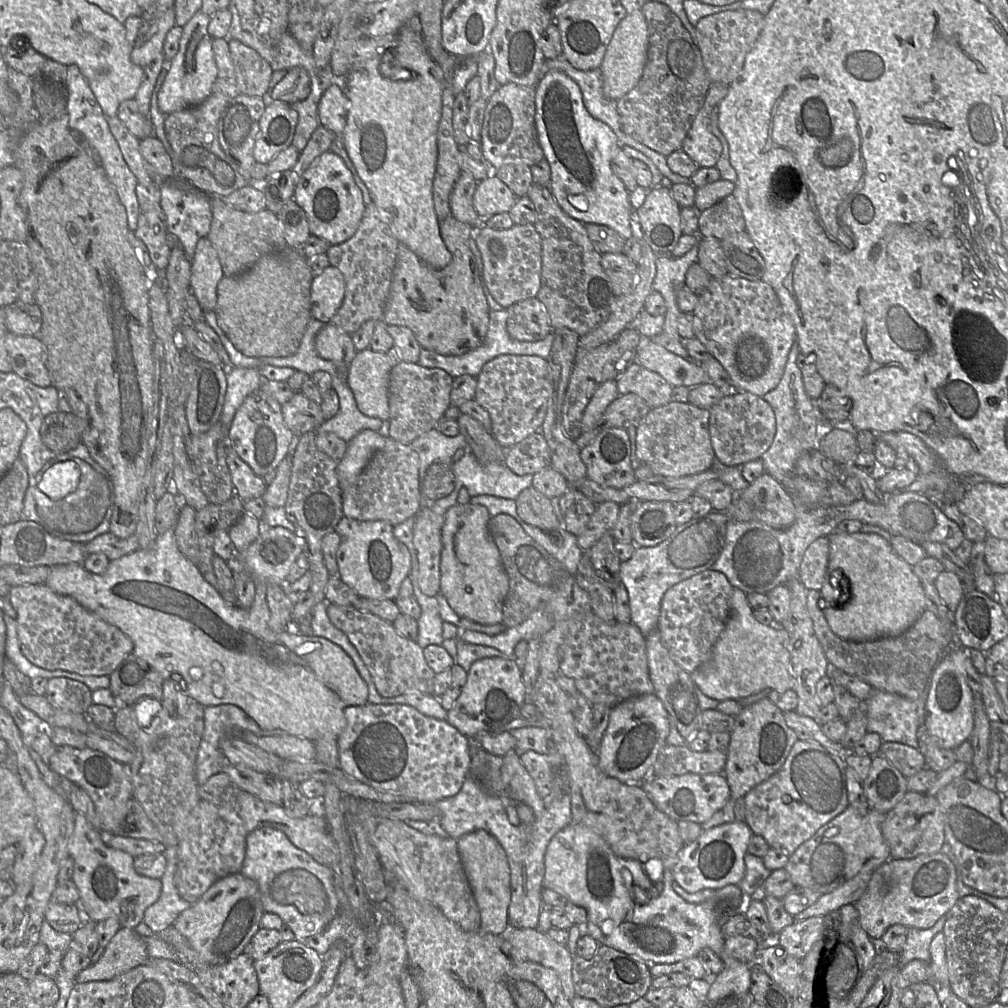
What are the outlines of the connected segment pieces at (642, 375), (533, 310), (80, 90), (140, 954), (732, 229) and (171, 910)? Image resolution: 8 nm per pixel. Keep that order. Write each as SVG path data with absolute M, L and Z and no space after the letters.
M633 362L616 378L619 395L634 393L650 408L664 406L672 401L673 386L658 373Z
M527 298L506 308L507 332L515 340L536 342L554 332L545 305L538 298Z
M74 64L67 66L66 87L68 90L67 114L69 127L71 131L78 132L84 138L88 147L96 154L98 162L103 166L120 202L126 209L128 228L131 232L134 232L141 213L136 196L137 178L126 164L119 145L109 129L106 116L87 80L78 66Z
M120 927L103 954L74 979L76 983L111 980L134 967L145 964L149 956L143 938L135 929Z
M730 194L700 213L698 234L703 238L723 240L732 234L745 231L742 209L733 194Z
M178 846L166 847L163 855L167 860L167 865L160 879L162 883L161 894L158 900L145 910L143 917L143 921L155 935L168 926L173 925L178 915L191 906L191 903L180 896L174 884Z

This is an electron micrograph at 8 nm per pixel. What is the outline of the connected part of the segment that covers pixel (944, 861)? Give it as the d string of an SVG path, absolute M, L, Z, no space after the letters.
M938 852L932 855L920 855L912 859L890 858L873 871L864 894L854 906L859 913L860 926L871 938L881 939L886 930L896 924L904 925L907 928L931 928L952 909L959 899L955 866L945 854Z

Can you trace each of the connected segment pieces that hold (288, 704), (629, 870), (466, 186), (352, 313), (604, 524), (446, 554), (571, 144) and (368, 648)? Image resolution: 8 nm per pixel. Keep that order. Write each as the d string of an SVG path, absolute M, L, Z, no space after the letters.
M170 528L157 536L155 545L151 549L142 549L125 555L121 558L111 560L104 574L98 575L87 571L82 564L68 563L51 566L50 573L44 584L55 593L70 596L81 606L97 615L105 622L119 628L127 635L134 645L133 653L146 661L151 667L160 673L162 678L172 678L181 691L189 698L197 701L202 706L216 706L221 704L233 704L241 708L250 716L262 730L280 729L288 734L304 737L311 741L316 741L326 734L333 734L336 737L343 732L346 727L344 710L348 706L361 706L368 703L368 687L360 676L351 657L337 644L323 637L303 635L289 631L274 632L269 627L270 611L266 600L266 582L254 579L255 597L250 608L244 609L239 606L228 604L220 595L218 590L210 585L200 571L188 558L179 550L174 528Z
M574 823L557 832L550 840L544 855L543 889L564 895L587 912L584 932L599 944L607 945L646 964L668 964L696 957L703 948L710 948L724 962L724 969L712 977L708 1003L716 1004L725 998L748 992L751 970L748 963L724 954L721 904L744 903L745 895L738 885L715 890L715 895L701 903L686 902L674 891L672 870L663 868L659 882L652 882L642 863L614 854L606 841L587 826Z
M461 171L450 196L452 215L473 228L481 227L481 218L473 205L477 183L470 173Z
M365 205L356 233L347 241L330 245L326 255L331 266L339 269L345 282L342 305L331 322L349 335L369 320L383 320L384 308L393 278L399 242L389 225L382 219L376 205Z
M607 501L598 504L587 527L577 536L579 547L586 551L598 542L604 534L612 532L616 525L619 511L620 505L618 503Z
M459 503L444 513L441 532L440 593L457 614L484 625L503 622L503 601L509 589L500 552L489 532L490 518L485 506Z
M553 70L541 75L535 86L535 126L544 159L550 165L549 189L557 204L570 217L586 223L605 225L618 232L625 240L633 236L634 212L629 201L629 191L614 174L611 161L622 146L613 130L587 111L579 86L565 73Z
M328 603L327 614L331 623L346 634L358 651L381 696L392 698L410 693L411 690L434 696L433 680L436 673L428 666L423 648L415 641L400 636L391 622L352 605Z

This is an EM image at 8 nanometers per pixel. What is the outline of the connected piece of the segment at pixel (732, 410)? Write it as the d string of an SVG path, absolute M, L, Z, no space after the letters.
M737 392L724 396L709 409L709 434L715 459L726 466L741 467L748 461L759 459L770 448L776 434L776 418L770 404L750 392Z

